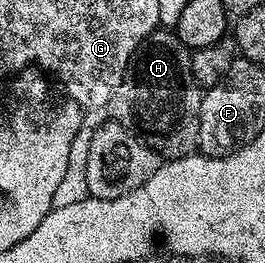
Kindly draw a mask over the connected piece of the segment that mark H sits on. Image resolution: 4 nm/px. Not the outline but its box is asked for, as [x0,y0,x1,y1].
[112,31,203,159]

